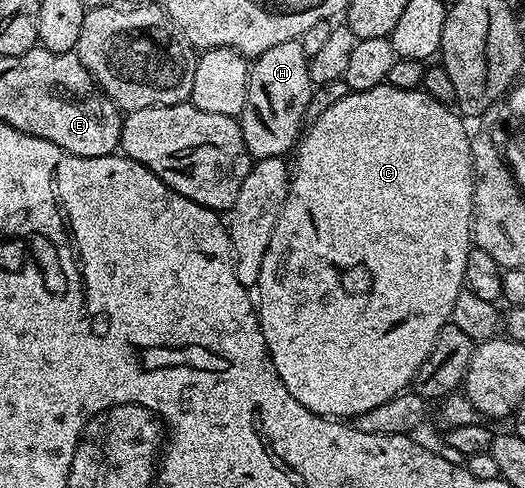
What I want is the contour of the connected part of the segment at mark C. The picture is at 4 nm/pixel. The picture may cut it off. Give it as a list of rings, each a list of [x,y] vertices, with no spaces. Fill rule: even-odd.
[[[385,84],[375,86],[369,90],[353,90],[346,96],[342,96],[342,100],[338,100],[338,104],[330,104],[330,108],[326,108],[326,112],[322,112],[322,116],[318,116],[318,120],[314,120],[303,131],[298,142],[298,149],[295,151],[295,154],[297,153],[296,166],[294,162],[294,173],[291,175],[288,184],[288,195],[282,204],[278,224],[274,224],[274,232],[270,236],[266,256],[262,256],[262,272],[258,272],[255,289],[260,290],[260,298],[258,294],[258,313],[268,355],[272,357],[274,368],[278,372],[282,384],[286,384],[290,396],[294,396],[294,400],[298,400],[298,404],[302,404],[310,412],[331,416],[337,420],[352,420],[355,419],[357,414],[370,412],[370,408],[376,408],[378,404],[383,404],[384,401],[390,400],[394,395],[405,393],[413,385],[418,368],[422,368],[426,356],[430,356],[430,348],[434,348],[434,340],[438,340],[438,332],[442,332],[442,328],[449,325],[454,312],[454,300],[458,300],[458,292],[466,289],[464,284],[466,256],[470,256],[470,252],[474,249],[474,239],[472,237],[472,139],[470,130],[464,127],[463,121],[465,122],[465,119],[449,103],[439,102],[422,88],[407,90],[406,88],[394,88]]]

